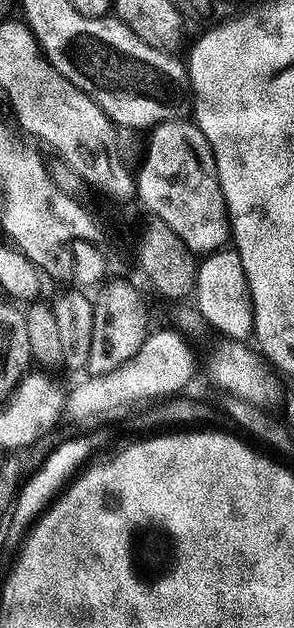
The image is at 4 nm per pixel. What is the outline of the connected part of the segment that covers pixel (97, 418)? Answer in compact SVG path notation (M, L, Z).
M174 328L152 330L143 340L137 354L133 355L131 359L127 359L119 367L115 367L113 371L84 376L85 379L75 384L69 391L67 389L61 410L62 418L66 418L71 424L81 427L77 429L92 429L100 426L103 422L109 423L109 420L115 421L125 416L131 407L141 401L145 403L180 394L186 390L183 388L188 385L195 371L195 357L191 350L193 350L192 346L187 339Z

